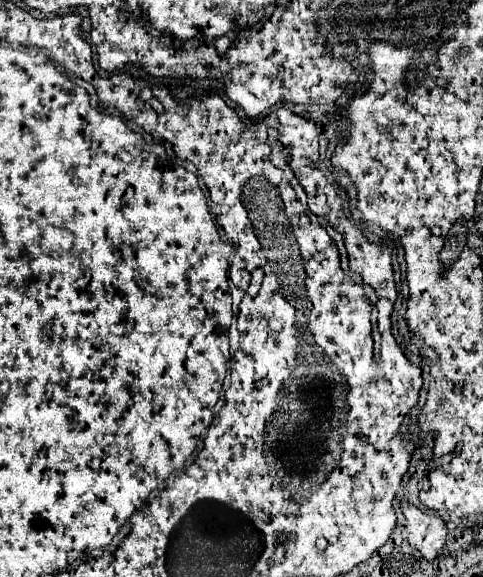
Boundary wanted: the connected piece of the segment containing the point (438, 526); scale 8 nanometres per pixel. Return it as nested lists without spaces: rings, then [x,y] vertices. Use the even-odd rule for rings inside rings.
[[[406,500],[400,502],[400,510],[406,518],[406,540],[412,544],[426,560],[434,560],[446,542],[446,522],[442,516],[426,514]]]

